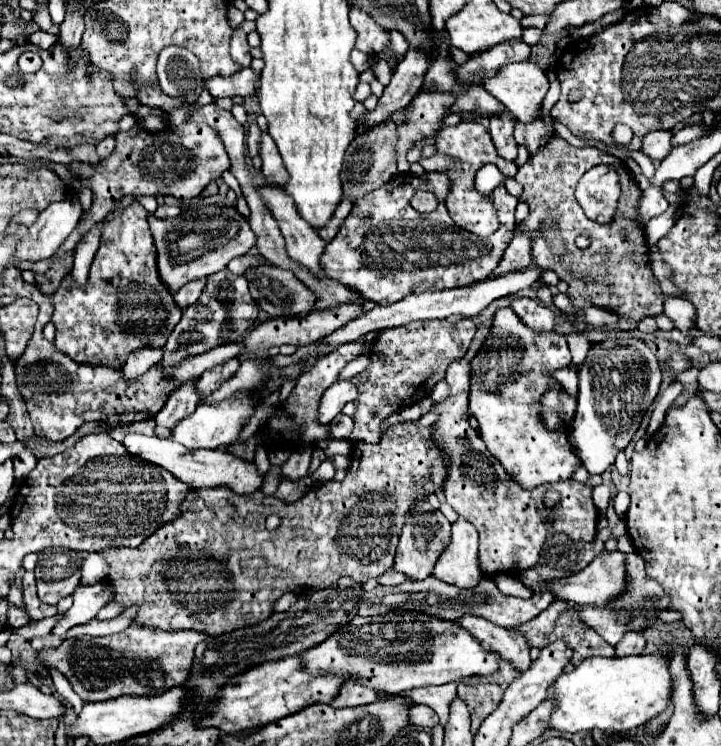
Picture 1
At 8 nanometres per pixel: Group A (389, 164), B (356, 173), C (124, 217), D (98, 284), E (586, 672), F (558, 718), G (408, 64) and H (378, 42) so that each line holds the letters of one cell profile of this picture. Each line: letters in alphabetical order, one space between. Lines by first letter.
A B
C D
E F
G
H

